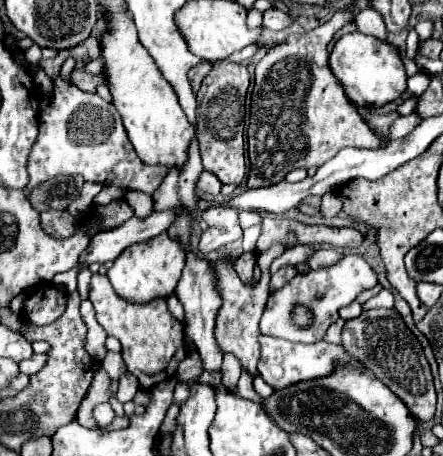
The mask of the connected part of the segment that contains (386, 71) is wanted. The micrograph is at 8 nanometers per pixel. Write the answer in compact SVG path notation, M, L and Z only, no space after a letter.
M361 32L345 34L337 40L329 56L329 66L337 82L341 82L347 98L357 106L365 106L365 108L385 106L397 100L407 88L405 68L397 48L393 48L387 42L377 42L375 38L369 38Z

